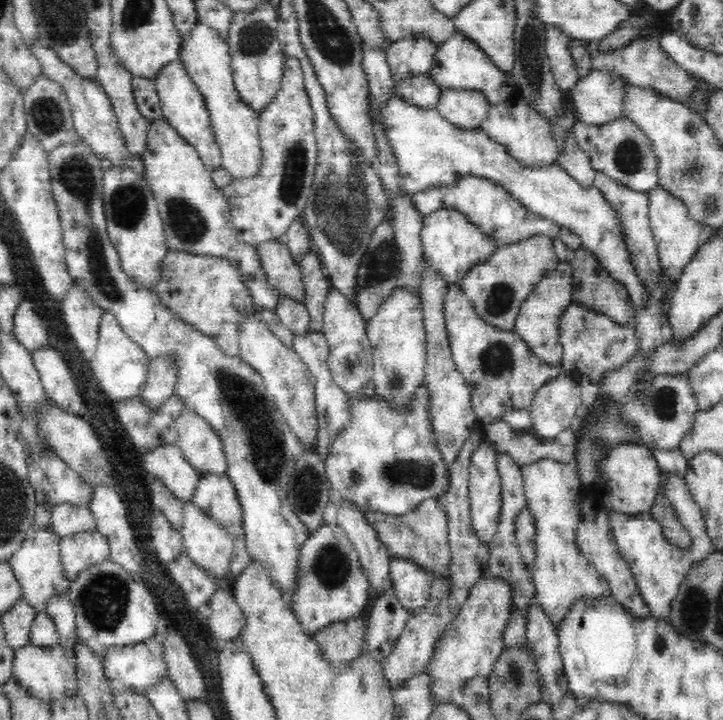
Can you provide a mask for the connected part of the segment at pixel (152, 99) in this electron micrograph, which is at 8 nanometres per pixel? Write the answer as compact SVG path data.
M132 76L131 88L136 107L146 120L146 123L163 122L164 119L160 109L160 101L158 101L158 97L156 97L152 79Z

